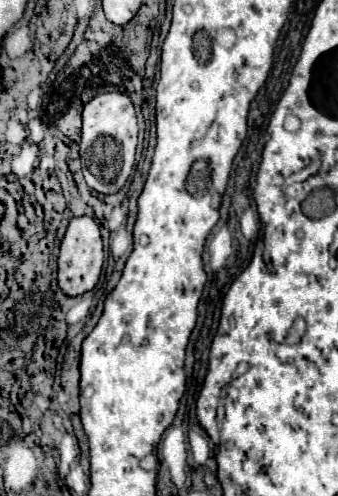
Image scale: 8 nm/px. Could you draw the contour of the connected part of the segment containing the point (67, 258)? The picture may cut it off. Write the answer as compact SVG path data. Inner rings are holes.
M68 229L58 257L58 285L70 295L82 295L96 287L104 265L100 229Z

